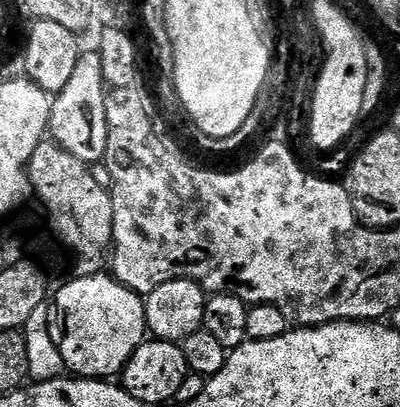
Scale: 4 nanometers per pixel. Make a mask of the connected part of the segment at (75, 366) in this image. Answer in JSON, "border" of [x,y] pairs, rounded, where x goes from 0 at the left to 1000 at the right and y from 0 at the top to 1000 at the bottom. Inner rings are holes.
{"border":[[[260,668],[178,690],[135,722],[135,821],[163,902],[205,929],[288,931],[288,919],[308,921],[325,875],[365,838],[360,732]]]}

